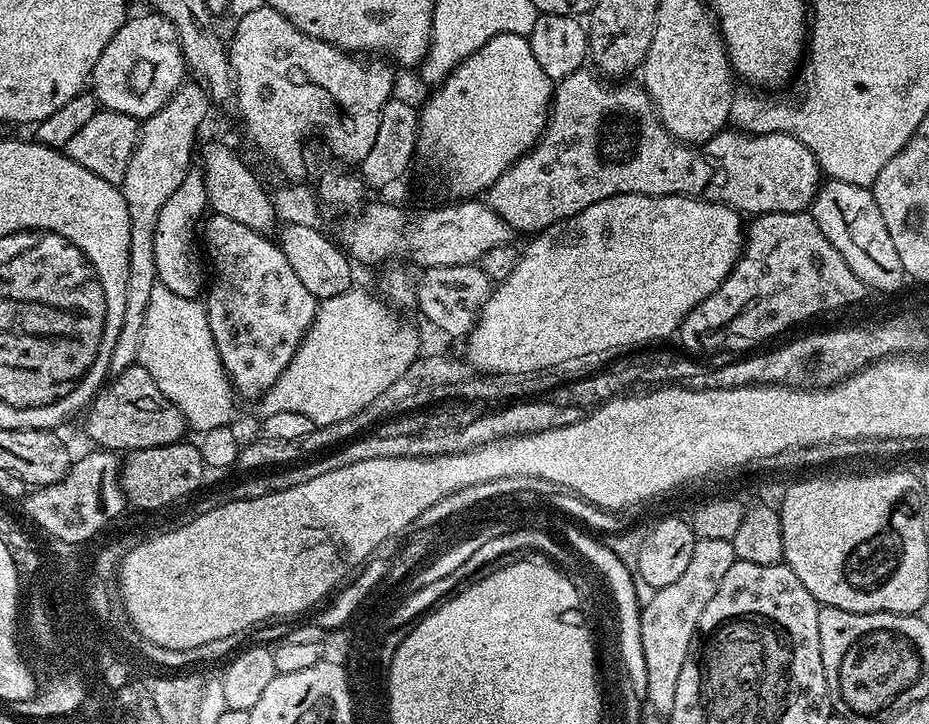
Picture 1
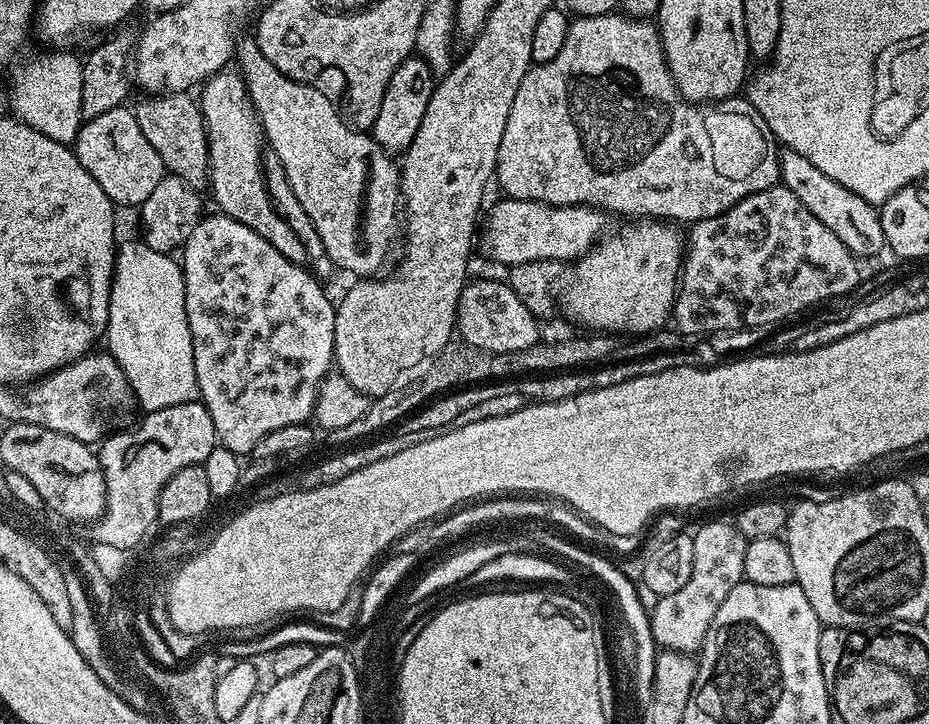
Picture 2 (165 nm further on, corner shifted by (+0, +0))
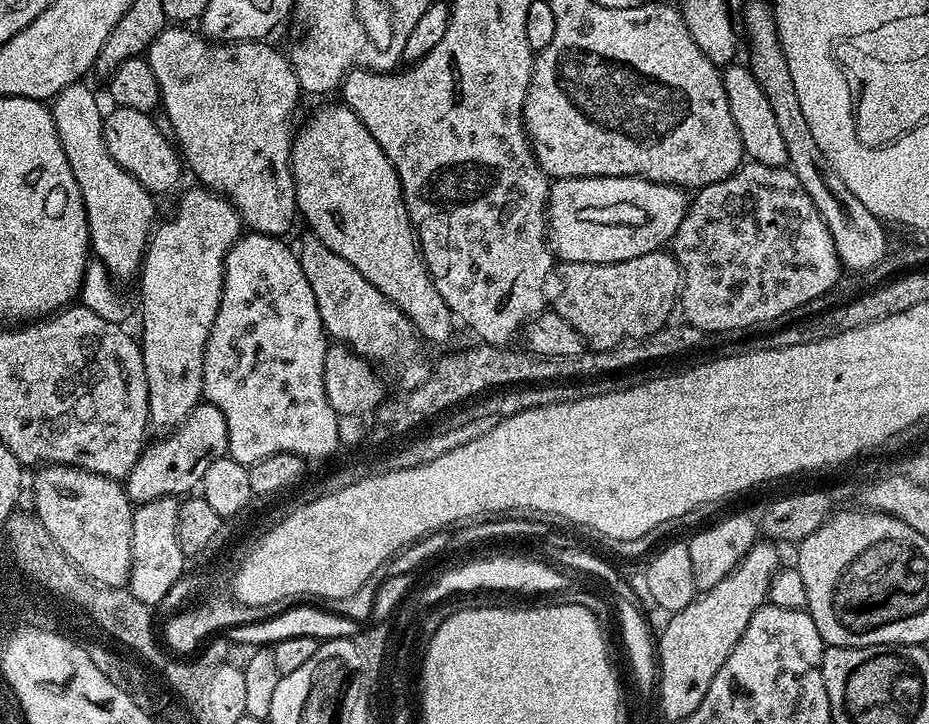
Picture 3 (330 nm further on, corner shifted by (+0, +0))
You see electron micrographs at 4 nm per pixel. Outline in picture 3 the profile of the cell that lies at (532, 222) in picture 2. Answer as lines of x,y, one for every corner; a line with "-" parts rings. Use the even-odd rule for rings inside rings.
641,176
553,179
548,185
546,209
548,247
570,264
613,264
659,252
676,237
689,203
685,189
643,180

